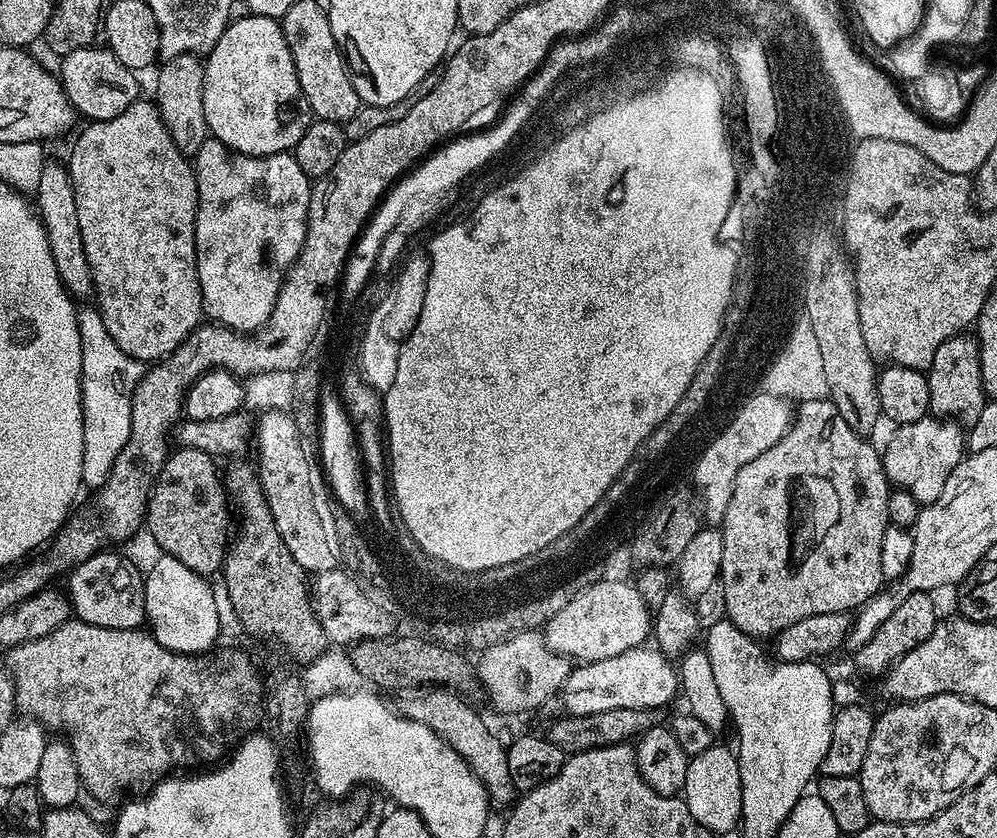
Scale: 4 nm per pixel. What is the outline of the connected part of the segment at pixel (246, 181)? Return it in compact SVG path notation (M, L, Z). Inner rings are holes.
M215 138L202 142L194 157L194 171L198 190L196 269L204 316L234 332L251 334L274 310L284 277L302 250L313 181L298 166L295 155L279 152L273 156L243 156Z

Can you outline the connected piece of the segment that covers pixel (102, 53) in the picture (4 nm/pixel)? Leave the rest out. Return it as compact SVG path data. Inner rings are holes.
M106 46L70 50L59 63L58 79L64 87L66 98L70 98L77 113L85 121L118 118L118 114L122 114L126 106L141 99L140 84L136 81L137 73L122 66L122 62L118 62L118 58Z

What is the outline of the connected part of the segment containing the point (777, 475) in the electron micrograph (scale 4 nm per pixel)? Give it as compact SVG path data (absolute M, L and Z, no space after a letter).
M831 399L823 400L805 400L795 409L792 427L778 442L774 442L774 446L770 446L770 450L766 450L766 454L758 454L758 458L754 458L754 462L746 462L746 466L742 466L742 470L738 470L738 478L734 482L734 494L730 498L730 506L726 506L726 514L724 515L724 523L722 531L724 533L724 545L722 546L722 566L720 567L719 587L724 587L724 612L723 615L734 626L738 626L738 630L742 630L746 635L753 638L769 638L775 637L784 631L785 628L794 626L798 622L802 622L804 618L814 618L814 614L830 614L831 612L851 613L853 610L859 610L862 605L867 602L871 596L875 596L877 592L885 587L886 581L882 574L882 536L886 534L886 530L890 527L888 518L888 493L890 491L890 481L888 475L884 472L884 461L878 448L872 444L867 444L865 437L859 432L855 432L846 422L846 418L842 418L842 414L838 414L838 406L832 404Z

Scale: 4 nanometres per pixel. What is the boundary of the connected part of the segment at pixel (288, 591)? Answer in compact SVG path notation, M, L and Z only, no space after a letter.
M232 462L222 472L224 490L229 497L240 507L240 533L235 533L234 539L229 543L224 554L224 567L222 575L226 587L230 592L230 599L234 602L235 613L241 619L243 631L249 636L269 636L272 640L281 640L288 647L288 652L294 659L305 666L312 660L323 654L329 642L320 625L320 619L316 617L316 611L312 609L312 597L310 595L310 576L298 562L294 562L294 554L286 550L282 538L278 534L278 526L274 526L274 518L270 514L270 506L266 506L264 492L260 489L259 479L253 465L240 464L244 462Z

